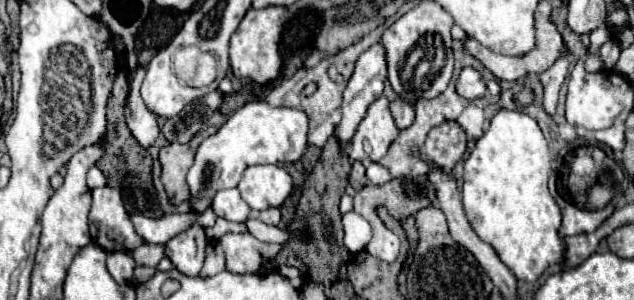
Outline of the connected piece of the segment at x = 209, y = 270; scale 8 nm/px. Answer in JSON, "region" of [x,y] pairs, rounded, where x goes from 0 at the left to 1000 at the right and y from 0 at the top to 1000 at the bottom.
{"region":[[[331,803],[325,823],[325,870],[315,923],[334,923],[338,910],[347,910],[347,903],[353,903],[353,843],[344,803]]]}

